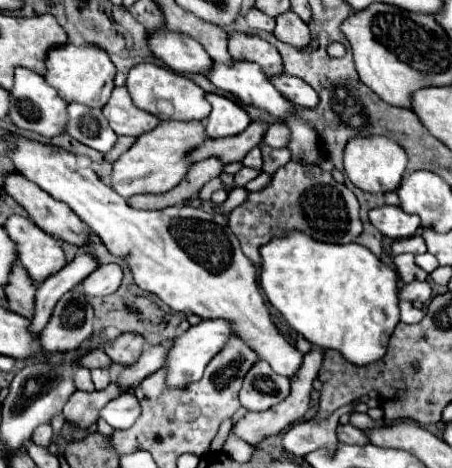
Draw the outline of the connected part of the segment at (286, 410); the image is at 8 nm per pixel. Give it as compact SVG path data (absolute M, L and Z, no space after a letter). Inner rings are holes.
M313 347L313 349L303 357L303 363L301 363L301 367L297 369L297 375L293 375L293 379L289 379L289 381L291 381L291 391L289 391L289 395L287 395L281 403L277 403L275 407L271 407L271 409L267 409L267 411L247 413L239 423L233 425L235 435L241 437L241 439L245 439L245 441L251 443L251 445L257 445L257 443L259 443L261 439L265 439L267 435L275 435L275 433L283 431L285 427L289 427L289 425L301 421L303 415L305 415L305 411L309 409L309 393L311 393L311 389L313 389L313 381L315 381L317 375L319 375L319 369L321 369L321 363L323 363L323 353L325 353L325 349Z

